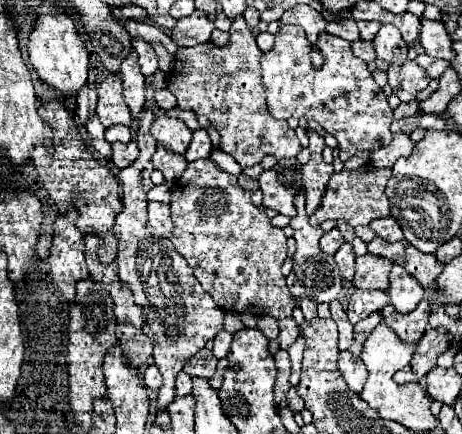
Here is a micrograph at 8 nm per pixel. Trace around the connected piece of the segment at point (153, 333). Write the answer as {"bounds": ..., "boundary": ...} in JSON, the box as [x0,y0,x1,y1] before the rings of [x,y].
{"bounds":[113,112,225,412],"boundary":[[[147,112],[139,122],[139,156],[131,166],[117,174],[123,186],[123,210],[116,218],[113,231],[119,240],[119,278],[129,284],[135,302],[145,310],[145,334],[153,342],[153,360],[163,374],[163,386],[159,388],[157,398],[157,410],[163,412],[175,400],[175,376],[181,372],[185,362],[205,346],[207,340],[215,338],[215,334],[223,330],[225,312],[203,290],[199,280],[195,280],[191,266],[175,252],[173,244],[167,238],[149,236],[146,232],[147,192],[153,188],[151,156],[157,146],[157,140],[149,132],[151,122],[153,114]]]}

